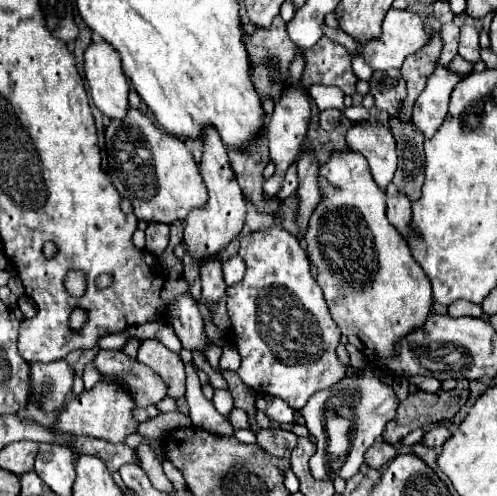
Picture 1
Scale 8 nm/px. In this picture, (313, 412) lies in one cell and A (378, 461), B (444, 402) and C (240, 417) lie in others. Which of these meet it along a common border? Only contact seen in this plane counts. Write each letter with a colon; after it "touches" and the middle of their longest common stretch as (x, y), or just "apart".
A: touches (370, 447)
B: touches (391, 419)
C: apart

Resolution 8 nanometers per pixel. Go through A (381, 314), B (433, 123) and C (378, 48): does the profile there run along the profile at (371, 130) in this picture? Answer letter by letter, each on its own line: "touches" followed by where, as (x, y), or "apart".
A: touches (368, 166)
B: apart
C: apart

